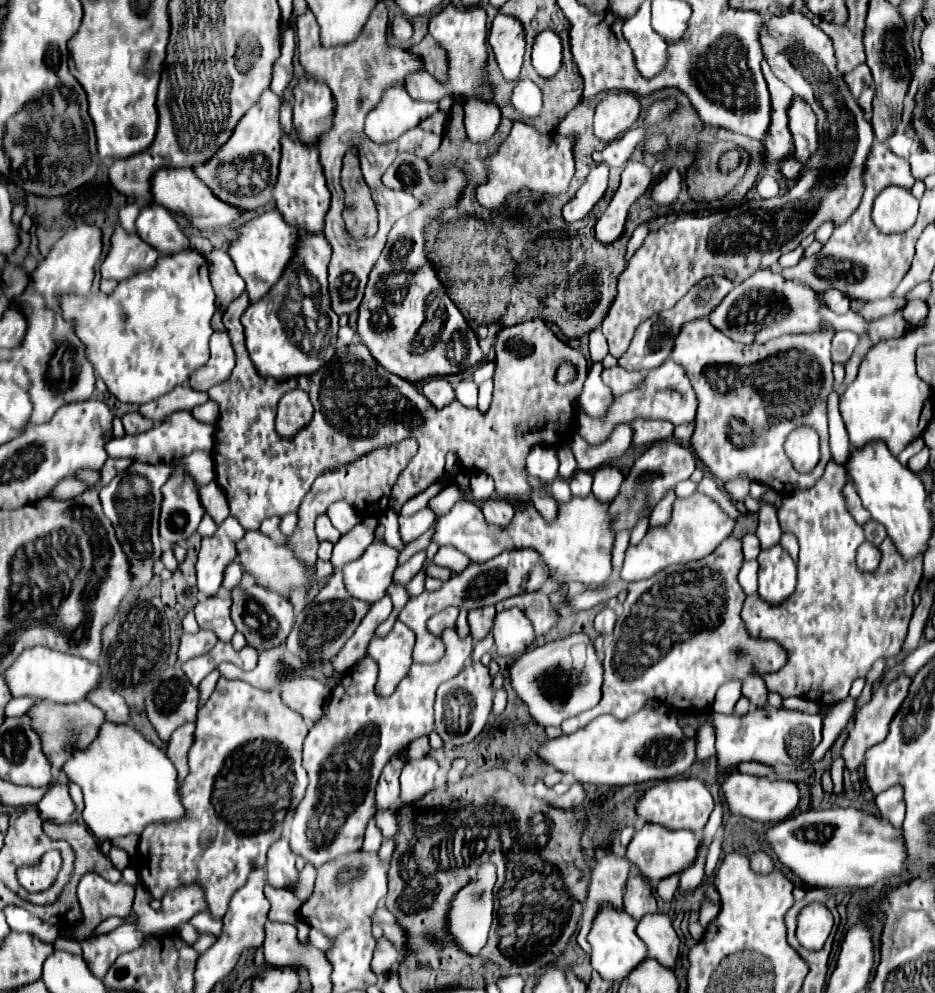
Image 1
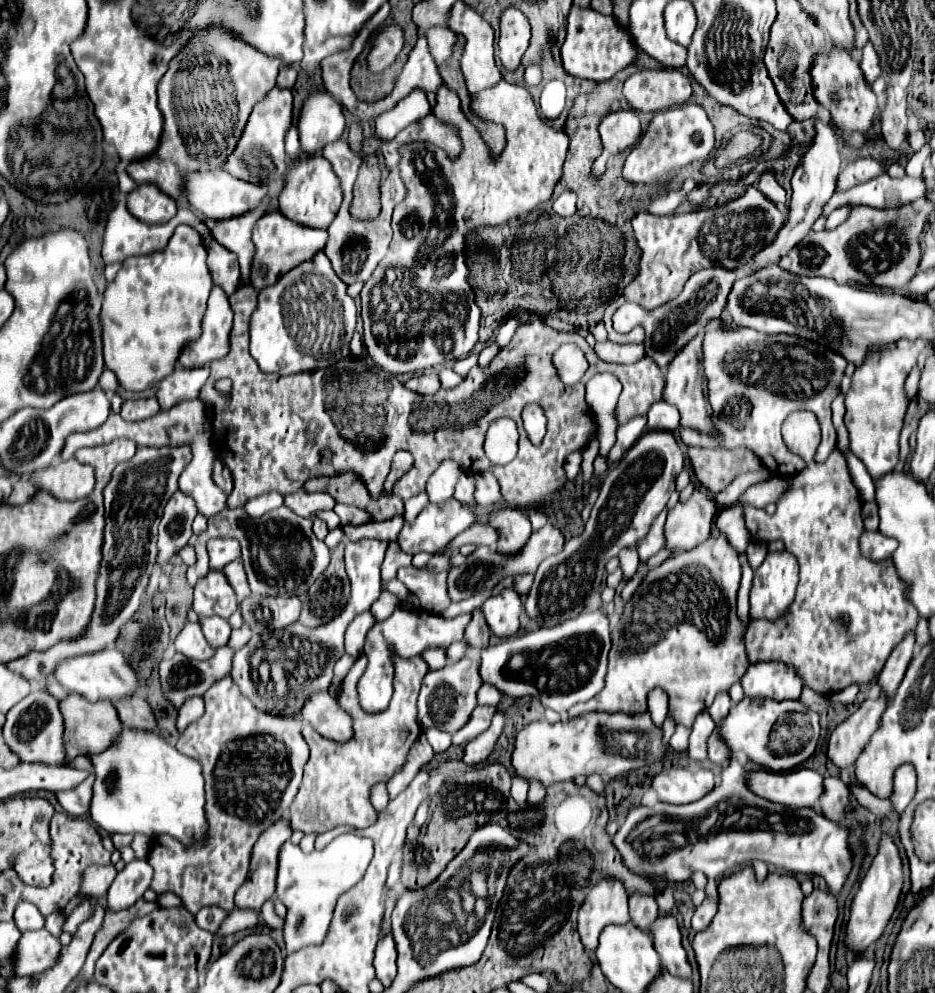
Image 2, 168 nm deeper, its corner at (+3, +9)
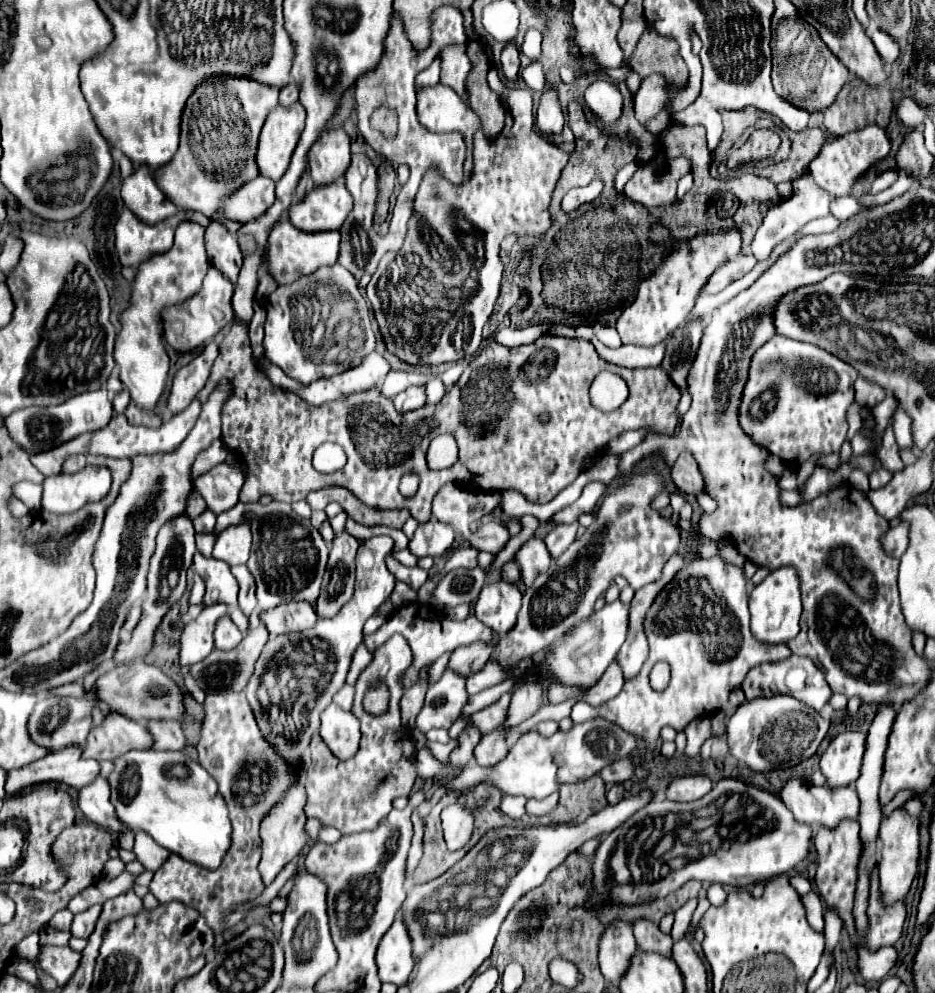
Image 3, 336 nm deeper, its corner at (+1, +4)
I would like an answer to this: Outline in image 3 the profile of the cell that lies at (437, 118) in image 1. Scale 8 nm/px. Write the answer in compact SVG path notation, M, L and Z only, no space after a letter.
M435 56L433 64L417 76L417 86L419 84L437 84L439 82L439 72L441 72L441 56Z

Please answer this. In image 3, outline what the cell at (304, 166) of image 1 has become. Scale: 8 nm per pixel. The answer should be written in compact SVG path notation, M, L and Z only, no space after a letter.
M343 184L315 188L301 202L289 208L289 220L303 232L339 230L353 210L353 198Z

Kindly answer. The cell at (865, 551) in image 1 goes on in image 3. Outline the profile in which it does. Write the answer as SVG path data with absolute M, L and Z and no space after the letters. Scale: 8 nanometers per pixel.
M901 522L899 526L891 528L885 536L883 536L883 548L885 552L889 552L889 556L903 556L903 552L907 550L909 544L909 522Z

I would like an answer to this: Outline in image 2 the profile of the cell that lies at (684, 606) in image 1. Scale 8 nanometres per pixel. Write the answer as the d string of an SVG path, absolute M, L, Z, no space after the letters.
M715 533L705 543L697 545L693 551L683 551L659 567L651 569L631 601L627 603L619 625L611 635L609 665L605 675L605 687L591 701L581 703L569 711L569 717L577 717L589 711L623 711L623 713L641 713L647 707L647 693L653 687L661 687L669 695L669 709L675 715L675 721L691 727L697 713L711 707L717 691L727 691L733 683L741 679L747 669L747 655L743 647L743 627L737 621L735 601L741 581L741 561L739 551L731 547L725 535Z

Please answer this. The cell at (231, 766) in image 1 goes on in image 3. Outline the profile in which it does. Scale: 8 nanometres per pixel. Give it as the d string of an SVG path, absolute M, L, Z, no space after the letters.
M221 692L207 696L205 714L201 740L197 744L199 762L217 780L219 792L227 800L233 824L231 852L227 852L227 860L223 860L215 872L207 872L205 868L171 854L167 862L155 872L149 890L163 904L179 900L189 908L195 908L207 920L207 926L213 930L213 934L221 934L223 920L231 908L255 900L265 888L257 870L261 856L259 822L267 814L267 808L279 800L283 788L295 780L297 772L295 768L287 768L283 758L279 758L277 752L265 742L243 692Z

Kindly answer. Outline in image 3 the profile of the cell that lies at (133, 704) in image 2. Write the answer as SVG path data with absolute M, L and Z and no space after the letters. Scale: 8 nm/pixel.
M151 722L149 724L151 734L155 736L155 748L157 750L185 750L185 734L181 728L181 722Z

